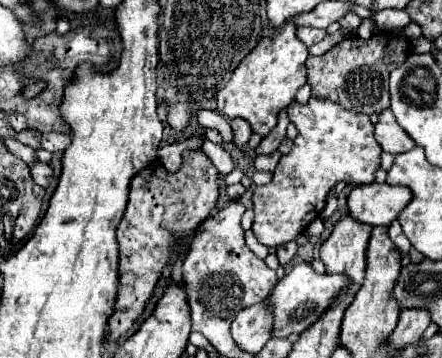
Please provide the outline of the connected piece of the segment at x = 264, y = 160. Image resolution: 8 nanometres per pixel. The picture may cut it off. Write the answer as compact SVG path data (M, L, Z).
M275 151L275 153L271 153L271 155L259 155L259 157L255 157L255 169L257 169L257 171L273 173L275 167L277 167L277 163L279 163L279 157L281 157L279 151Z

